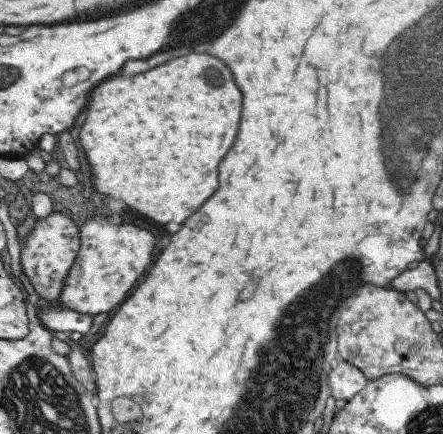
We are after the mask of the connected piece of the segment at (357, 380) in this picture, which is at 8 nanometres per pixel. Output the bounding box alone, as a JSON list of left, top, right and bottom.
[328,360,369,401]

